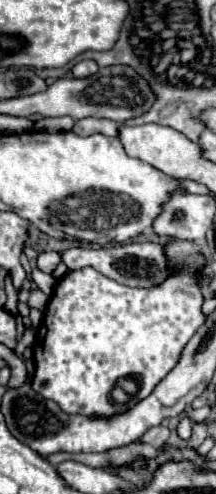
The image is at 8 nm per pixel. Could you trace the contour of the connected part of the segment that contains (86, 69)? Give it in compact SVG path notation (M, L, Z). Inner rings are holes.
M81 60L73 66L71 72L73 72L75 78L87 78L87 76L97 72L97 64L95 64L95 60Z

